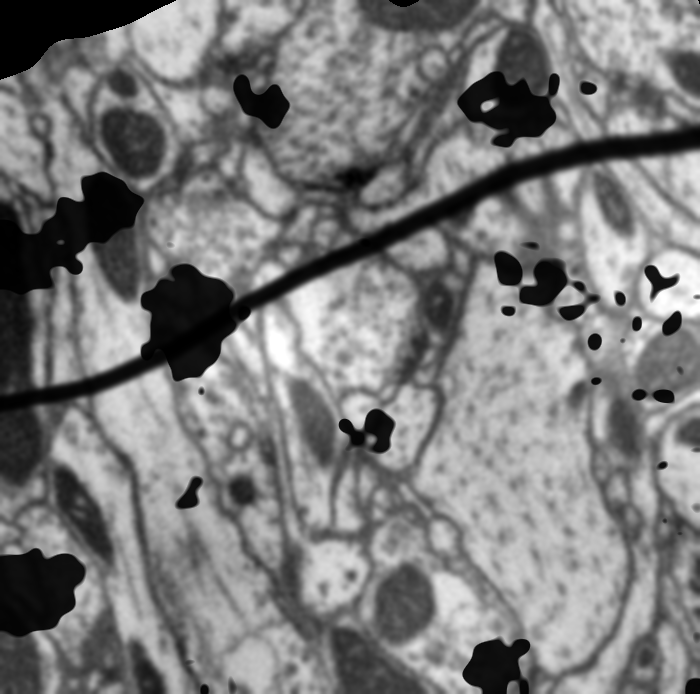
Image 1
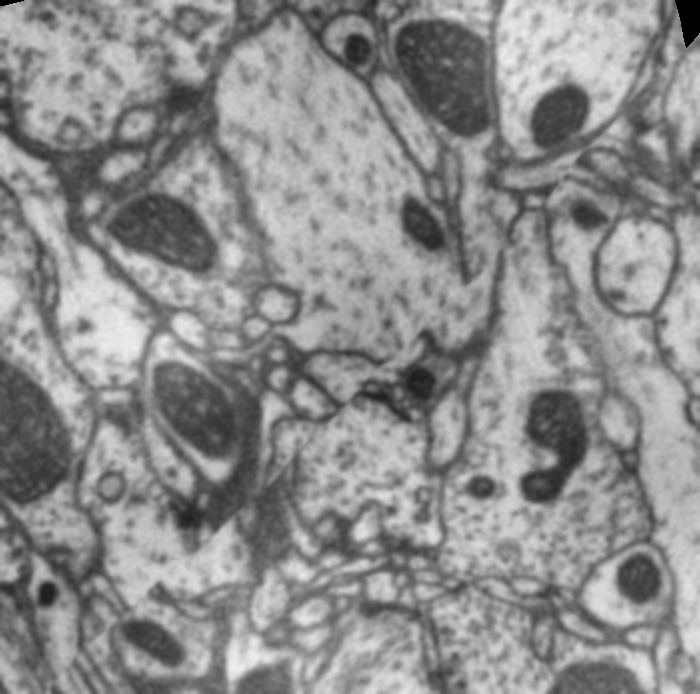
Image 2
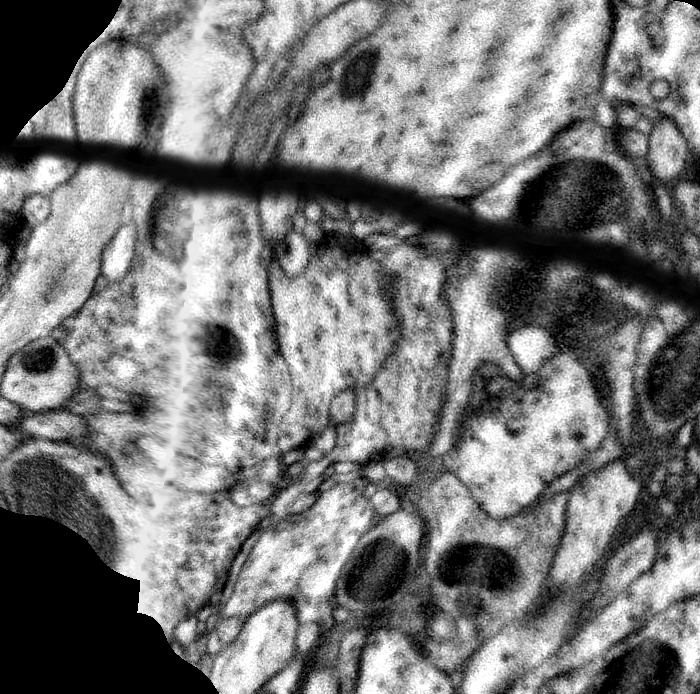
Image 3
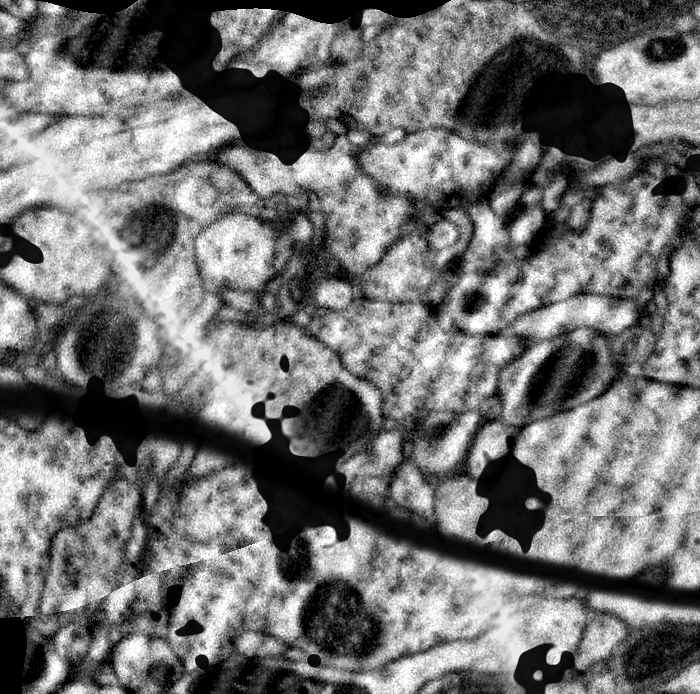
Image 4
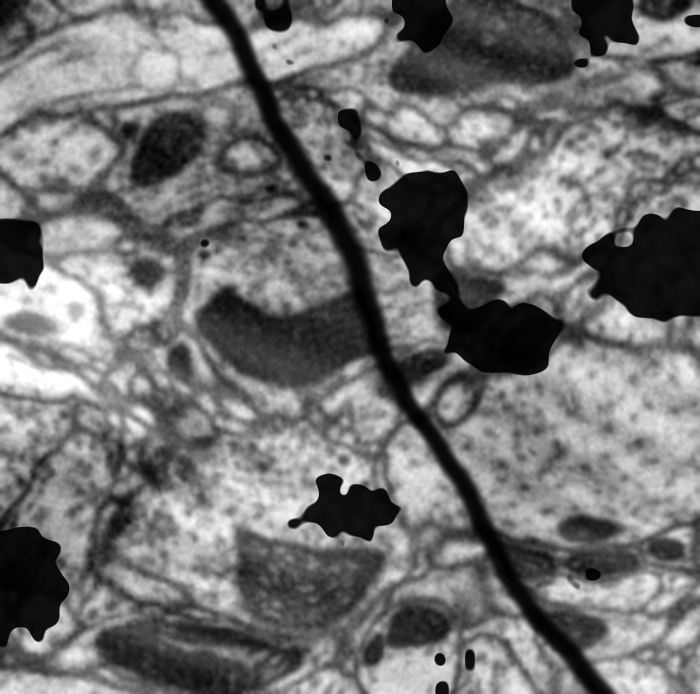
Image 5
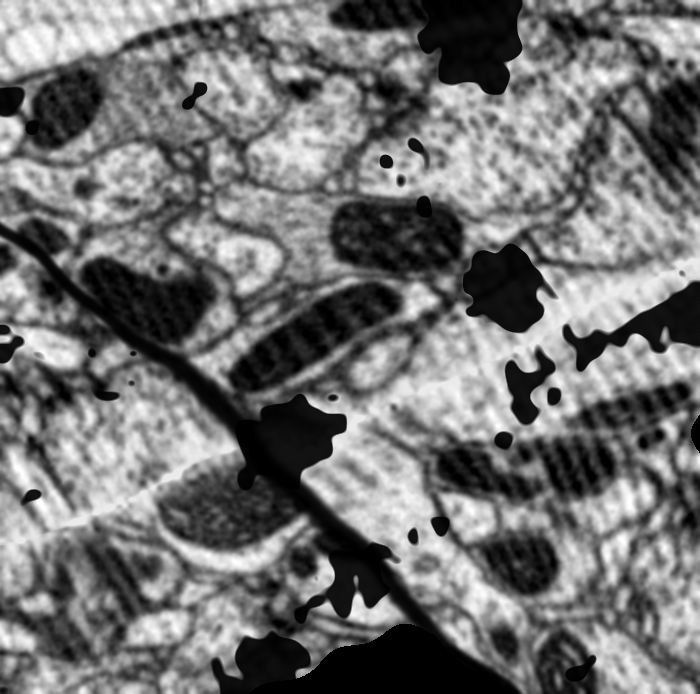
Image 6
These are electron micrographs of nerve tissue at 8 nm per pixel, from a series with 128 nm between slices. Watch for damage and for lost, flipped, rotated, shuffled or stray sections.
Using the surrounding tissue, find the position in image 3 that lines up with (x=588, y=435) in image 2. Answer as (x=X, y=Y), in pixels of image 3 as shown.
(x=147, y=236)

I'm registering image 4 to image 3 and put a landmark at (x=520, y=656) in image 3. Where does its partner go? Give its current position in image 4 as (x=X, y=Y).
(x=108, y=148)

